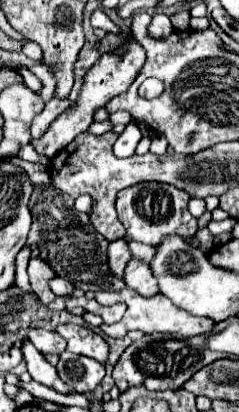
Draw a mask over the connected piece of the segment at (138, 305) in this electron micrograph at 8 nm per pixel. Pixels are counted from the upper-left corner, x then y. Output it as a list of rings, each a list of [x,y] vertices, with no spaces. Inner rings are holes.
[[[124,286],[124,290],[99,290],[95,293],[95,299],[102,305],[113,305],[119,302],[124,302],[128,306],[124,318],[116,324],[102,324],[102,332],[110,338],[124,338],[130,330],[142,330],[146,334],[153,332],[162,333],[165,336],[182,339],[194,335],[204,335],[210,332],[210,318],[196,318],[194,314],[188,314],[186,310],[180,310],[178,306],[174,306],[168,298],[164,298],[164,294],[156,294],[152,298],[144,298],[140,294],[136,294],[134,290],[130,290],[128,286]]]

